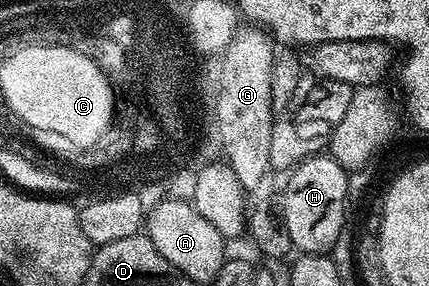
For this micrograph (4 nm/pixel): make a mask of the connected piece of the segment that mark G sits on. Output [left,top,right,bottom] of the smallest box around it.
[195,25,276,191]

